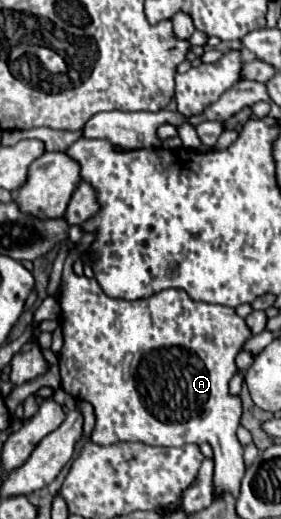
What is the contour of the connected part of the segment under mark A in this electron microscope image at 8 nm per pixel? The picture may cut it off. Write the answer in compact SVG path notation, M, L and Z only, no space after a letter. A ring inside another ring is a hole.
M95 231L85 233L79 241L78 246L69 251L61 278L61 289L59 289L59 305L61 305L61 329L63 329L63 349L59 353L59 369L61 369L61 389L65 389L65 393L69 393L73 399L81 399L81 401L89 401L93 405L95 411L95 429L91 433L91 441L97 445L113 445L113 443L145 443L145 445L163 445L163 447L181 447L187 445L187 441L207 441L213 451L215 451L215 485L219 493L229 493L233 497L239 495L239 483L243 479L245 473L245 465L243 465L243 445L237 441L235 431L241 423L241 399L237 395L231 395L229 391L229 381L231 377L237 373L237 365L235 365L235 357L237 353L243 349L245 341L253 337L251 329L247 327L245 319L239 317L235 313L235 309L225 307L225 305L213 305L213 303L203 303L203 301L193 301L185 291L181 289L165 289L159 291L147 299L139 299L139 301L125 301L125 299L111 299L103 293L103 289L99 287L97 279L89 279L85 275L75 275L73 264L80 259L86 252L91 243L95 240ZM127 351L133 353L133 363L131 363L131 381L123 381L123 357L127 355Z

